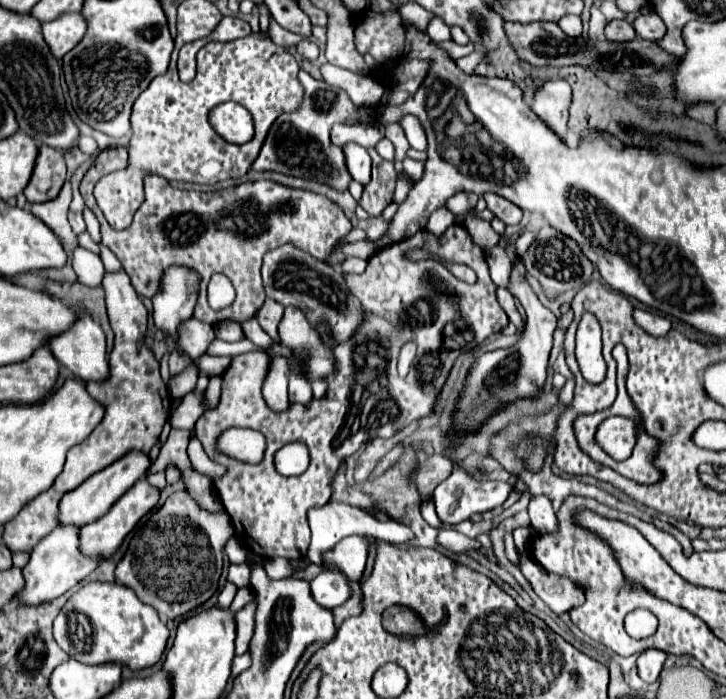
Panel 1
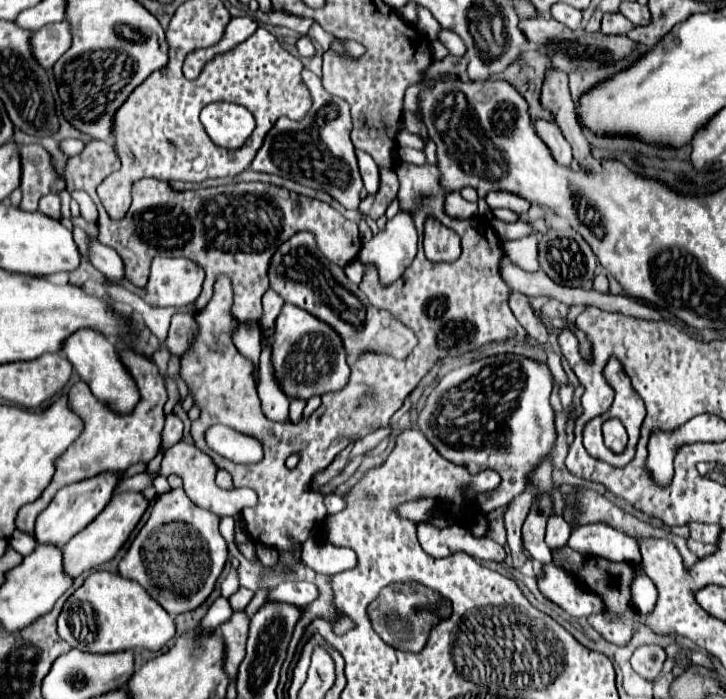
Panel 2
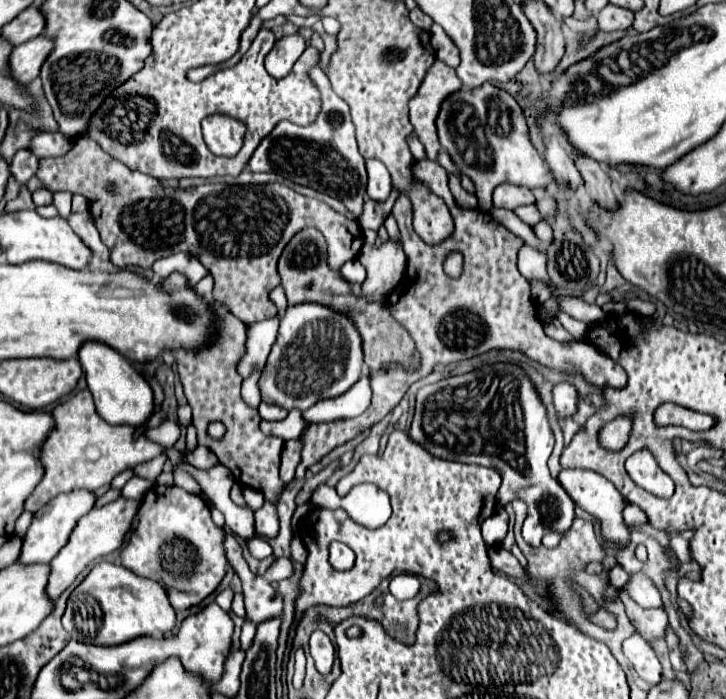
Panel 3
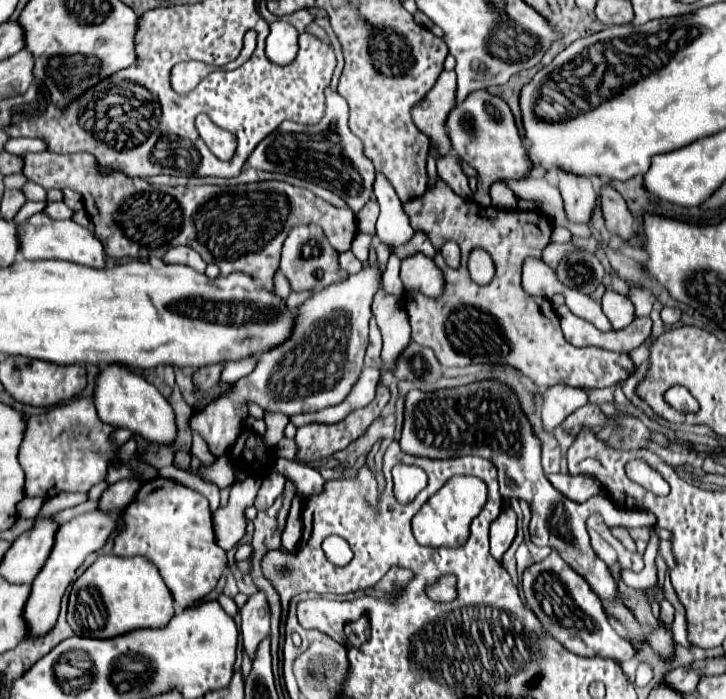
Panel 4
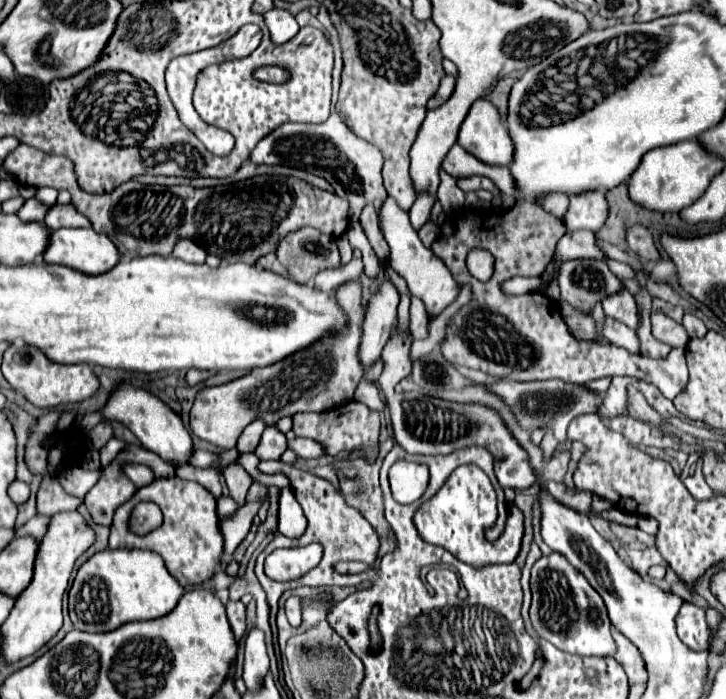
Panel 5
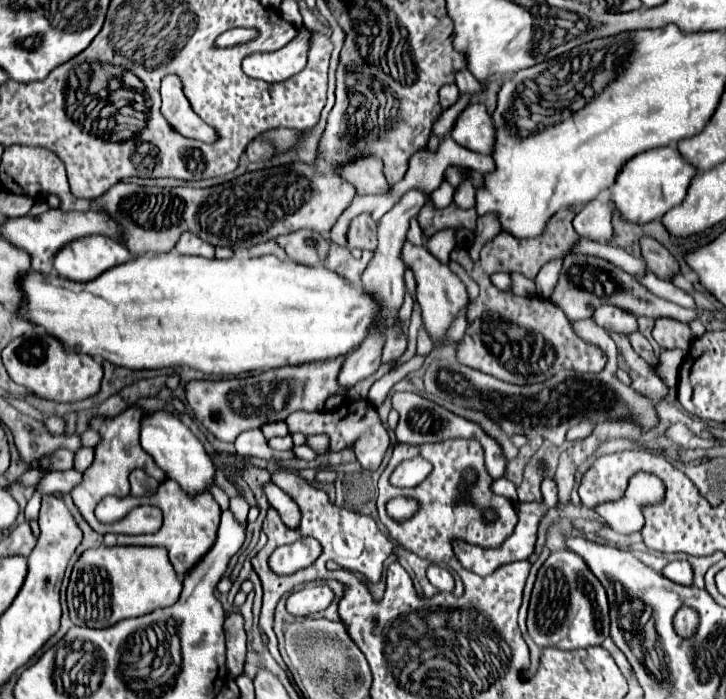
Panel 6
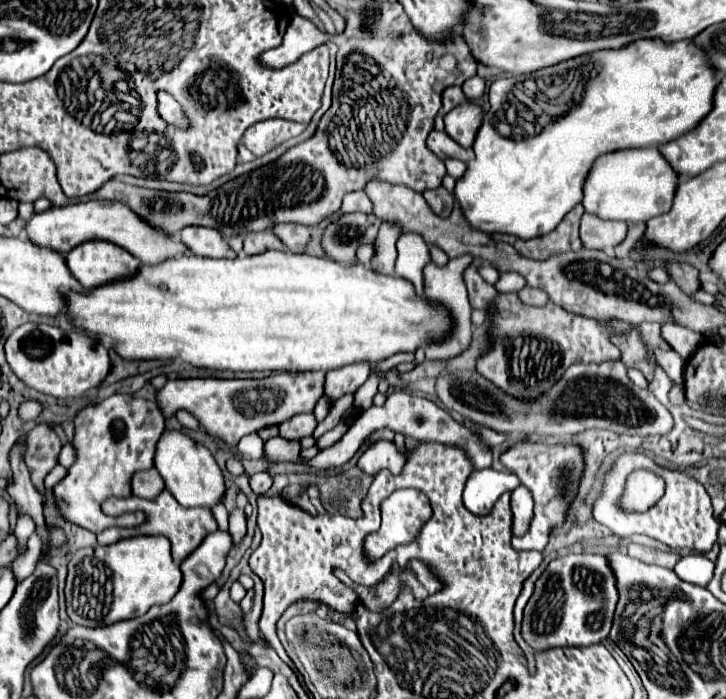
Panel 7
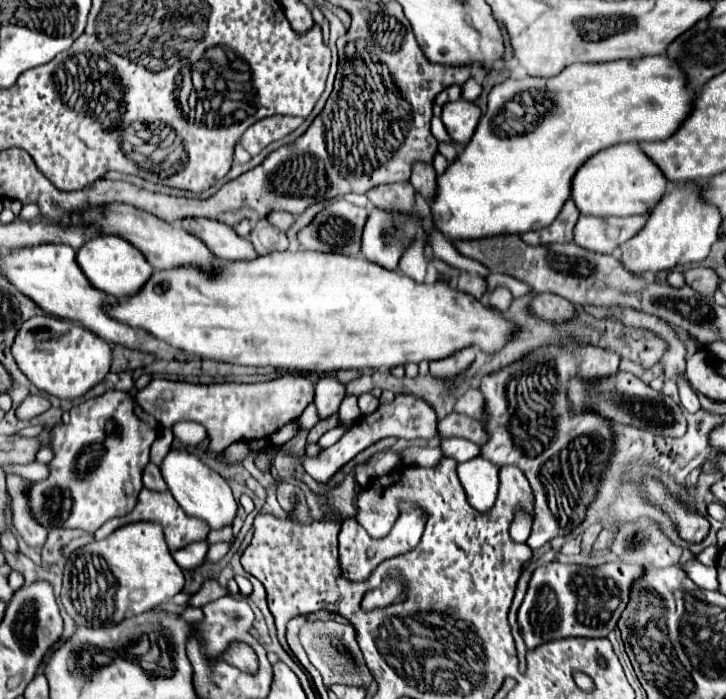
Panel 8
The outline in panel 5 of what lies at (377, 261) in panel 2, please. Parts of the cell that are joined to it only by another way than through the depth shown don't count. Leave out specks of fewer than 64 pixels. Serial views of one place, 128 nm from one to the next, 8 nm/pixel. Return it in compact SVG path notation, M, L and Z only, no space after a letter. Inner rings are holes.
M348 282L344 284L342 288L338 288L334 292L338 304L348 312L348 318L350 318L350 324L346 328L346 332L338 338L334 336L328 336L320 342L316 342L314 346L302 350L302 352L296 352L292 356L288 356L286 360L274 364L274 366L266 366L266 368L254 368L250 374L242 376L242 378L236 378L228 384L220 384L220 386L210 386L210 388L202 388L196 398L194 398L194 406L192 406L192 412L190 412L190 428L192 432L202 438L202 440L208 440L210 444L214 446L220 446L220 448L234 448L236 446L236 440L238 436L242 434L242 430L262 418L264 424L274 424L278 422L280 418L284 416L294 416L296 412L324 412L324 410L330 410L330 408L336 408L340 404L346 404L354 398L354 390L364 374L360 362L358 362L358 344L360 344L360 322L362 322L362 304L360 304L360 282Z

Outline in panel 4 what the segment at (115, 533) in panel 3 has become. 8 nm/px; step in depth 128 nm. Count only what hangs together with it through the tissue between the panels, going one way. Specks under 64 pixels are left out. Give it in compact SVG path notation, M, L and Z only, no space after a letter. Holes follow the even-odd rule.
M94 510L94 512L82 514L82 516L76 516L58 528L56 538L54 538L54 548L52 548L46 564L34 578L34 582L30 586L30 596L26 600L26 608L22 610L22 616L26 618L26 628L30 628L30 632L26 634L28 640L34 640L34 636L44 636L56 624L58 614L60 614L60 600L64 596L66 586L74 580L76 568L86 560L88 554L92 554L104 546L106 538L110 536L110 532L116 526L118 516L120 516L118 510L114 510L114 512Z

